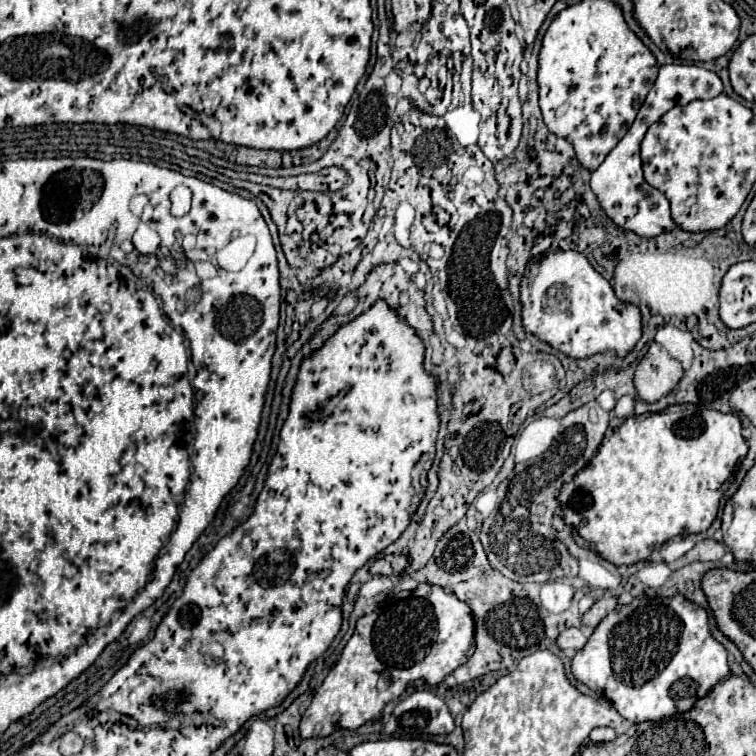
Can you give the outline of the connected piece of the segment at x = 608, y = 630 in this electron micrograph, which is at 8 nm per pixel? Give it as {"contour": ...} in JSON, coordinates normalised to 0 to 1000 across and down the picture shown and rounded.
{"contour":[[[845,788],[829,802],[816,802],[795,820],[795,825],[776,847],[774,857],[769,857],[758,868],[755,889],[766,902],[779,907],[782,913],[787,915],[795,913],[798,921],[808,926],[813,939],[827,952],[845,958],[845,955],[869,955],[874,950],[914,939],[922,923],[935,921],[951,899],[962,897],[964,876],[959,854],[940,841],[938,812],[927,802],[906,794],[903,788],[893,791]]]}

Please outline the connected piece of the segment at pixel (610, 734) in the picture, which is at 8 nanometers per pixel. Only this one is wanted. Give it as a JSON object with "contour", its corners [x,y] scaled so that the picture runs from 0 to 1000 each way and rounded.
{"contour":[[[787,963],[779,976],[782,981],[808,981],[816,976],[816,968],[811,963]]]}

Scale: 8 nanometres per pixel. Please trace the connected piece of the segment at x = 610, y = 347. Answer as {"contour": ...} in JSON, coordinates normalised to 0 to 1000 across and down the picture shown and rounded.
{"contour":[[[758,331],[721,336],[710,354],[713,360],[700,373],[689,373],[692,434],[697,439],[763,476],[795,466],[813,466],[819,474],[827,474],[837,466],[851,442],[848,410],[821,399],[811,389],[808,376],[771,336]]]}

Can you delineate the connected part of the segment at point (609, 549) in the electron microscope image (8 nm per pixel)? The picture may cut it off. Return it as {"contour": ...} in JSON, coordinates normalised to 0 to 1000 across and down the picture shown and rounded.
{"contour":[[[893,534],[856,550],[832,550],[803,585],[792,590],[784,608],[745,643],[739,664],[745,688],[800,741],[813,749],[832,749],[858,741],[864,725],[898,706],[933,704],[948,685],[954,659],[988,603],[988,585],[980,574],[980,556],[972,548]]]}

